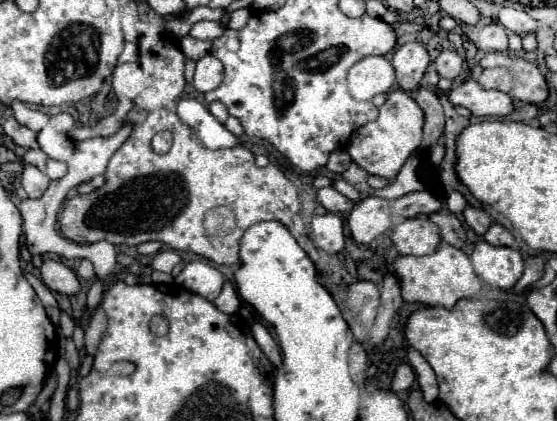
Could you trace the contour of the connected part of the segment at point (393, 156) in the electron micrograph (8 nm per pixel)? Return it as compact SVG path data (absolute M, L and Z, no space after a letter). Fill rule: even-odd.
M392 90L388 94L388 100L380 106L380 114L376 122L368 122L366 126L358 128L350 142L348 142L348 154L350 158L364 168L368 174L382 176L386 180L394 180L400 172L406 158L420 148L422 142L422 124L424 124L424 112L416 104L414 98L410 98L404 90Z

